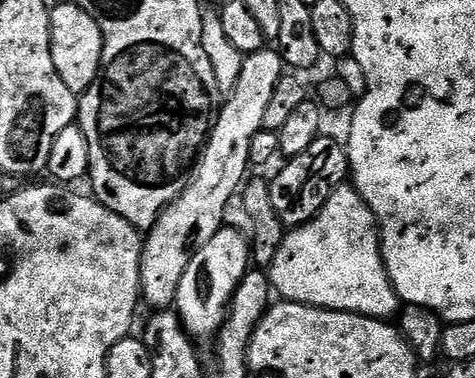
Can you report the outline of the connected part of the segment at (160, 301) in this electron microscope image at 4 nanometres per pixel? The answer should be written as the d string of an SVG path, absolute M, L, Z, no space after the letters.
M273 46L261 47L256 53L243 58L240 81L236 81L221 104L214 128L210 130L210 137L193 168L189 185L176 201L163 209L142 244L140 295L145 306L147 303L154 307L150 309L170 309L175 306L180 277L184 277L184 269L188 269L190 264L190 242L195 239L195 244L201 245L212 241L212 237L216 237L216 233L224 226L225 219L222 218L226 215L226 202L239 194L247 178L246 167L251 166L252 137L262 130L264 109L268 109L272 92L276 90L276 81L280 81L282 74L282 55Z

